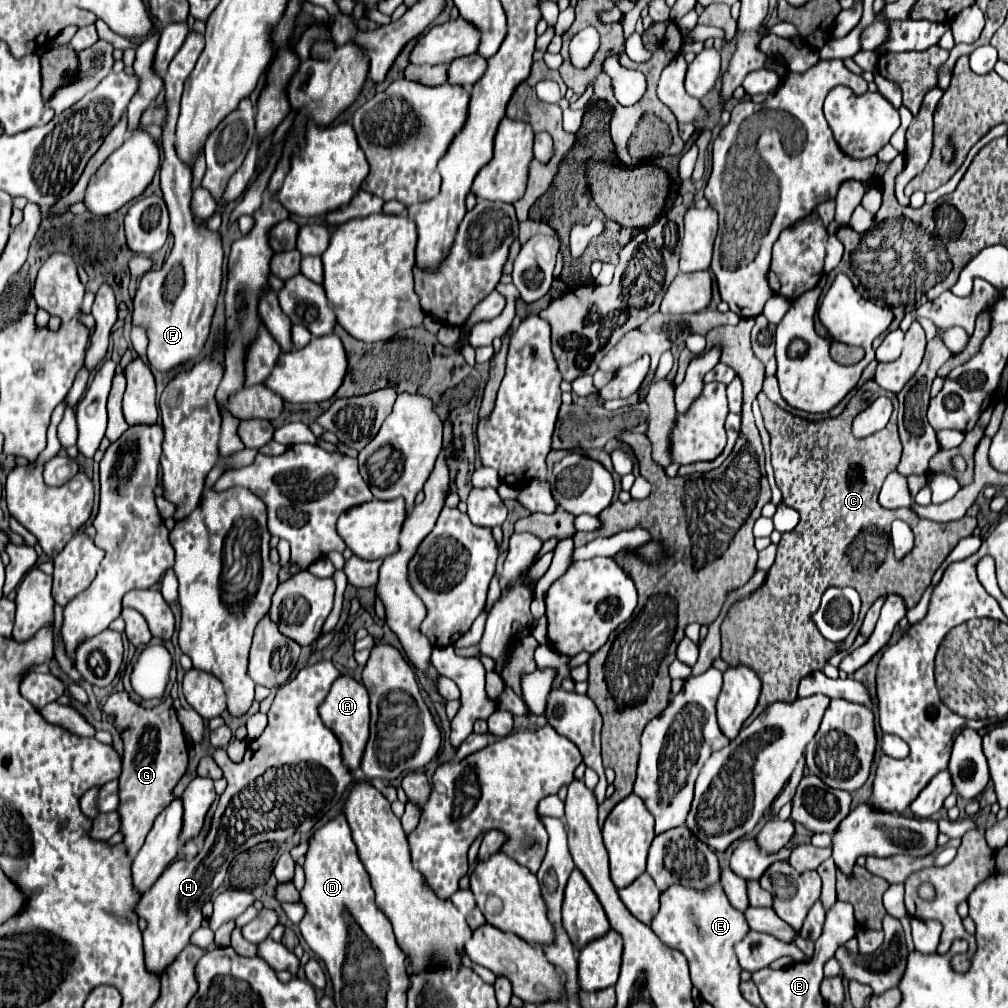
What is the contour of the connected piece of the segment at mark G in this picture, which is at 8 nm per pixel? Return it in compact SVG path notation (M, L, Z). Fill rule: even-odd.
M119 691L119 711L105 711L105 713L113 713L117 717L115 727L121 733L123 745L125 745L125 753L123 753L123 773L119 777L119 813L121 813L121 833L125 835L125 843L129 847L129 853L135 855L141 847L143 841L155 821L155 817L173 801L173 787L177 785L177 781L185 775L187 769L187 751L189 747L185 747L185 735L181 729L181 723L177 719L177 715L173 713L173 709L169 707L167 701L159 703L157 707L145 709L139 703L135 703L131 699L131 695L127 691Z

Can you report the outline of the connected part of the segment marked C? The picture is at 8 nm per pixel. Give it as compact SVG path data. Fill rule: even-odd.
M871 381L863 389L887 395L893 403L889 425L867 439L855 439L851 433L851 421L859 413L859 395L835 419L807 421L777 405L773 407L773 417L765 419L771 435L771 463L777 487L783 493L783 503L797 509L801 521L791 533L783 533L765 585L749 599L737 601L721 625L723 661L731 667L747 665L761 679L757 711L777 701L793 703L799 681L823 669L825 661L839 651L839 645L827 641L813 623L813 613L819 609L821 595L827 587L857 587L863 601L863 615L879 597L891 593L903 597L907 609L912 608L957 541L969 537L977 527L977 519L973 517L938 523L920 518L913 509L889 511L879 505L879 489L887 473L895 471L902 454L897 427L899 404L891 391L883 391ZM895 519L903 519L911 526L915 541L913 553L901 563L893 557L889 535Z

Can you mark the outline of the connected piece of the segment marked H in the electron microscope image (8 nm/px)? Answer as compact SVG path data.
M329 659L303 667L293 679L277 689L275 701L267 713L269 723L265 731L259 739L249 741L239 763L233 763L223 747L213 751L213 759L227 779L227 789L219 797L203 849L187 863L185 859L175 859L165 867L161 877L137 905L137 915L147 919L147 929L142 936L149 971L163 973L189 943L193 931L201 927L201 907L223 883L233 857L263 841L285 841L305 821L307 831L311 831L321 817L341 803L353 775L345 771L341 763L341 745L337 737L319 717L319 705L339 677L339 669Z

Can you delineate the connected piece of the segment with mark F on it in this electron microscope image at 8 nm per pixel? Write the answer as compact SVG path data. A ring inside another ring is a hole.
M191 31L183 43L183 47L177 51L177 55L173 57L173 61L169 63L169 71L165 75L165 101L167 101L167 111L169 111L169 119L167 125L163 129L163 139L161 139L161 147L163 147L163 161L161 161L161 191L163 191L163 199L169 207L169 217L171 217L171 233L175 237L175 247L171 251L169 257L181 257L181 267L183 267L183 285L181 289L175 293L173 301L165 299L163 293L163 283L167 279L167 275L171 273L169 267L161 267L159 271L151 271L147 275L143 275L139 289L135 293L135 309L133 309L133 325L147 325L149 327L149 349L147 349L147 359L149 365L157 371L169 371L189 359L193 359L195 355L199 355L199 351L205 345L205 339L209 335L209 327L211 327L211 315L215 309L215 301L221 289L221 265L223 265L223 247L221 247L221 237L219 233L211 233L209 229L205 229L205 225L197 225L193 221L193 213L191 213L191 169L181 163L181 159L175 153L173 147L173 137L175 137L175 123L177 123L177 115L179 115L179 101L181 101L181 93L183 93L183 83L189 77L189 73L193 71L195 63L197 63L197 55L201 55L201 47L205 45L205 37L197 31Z

